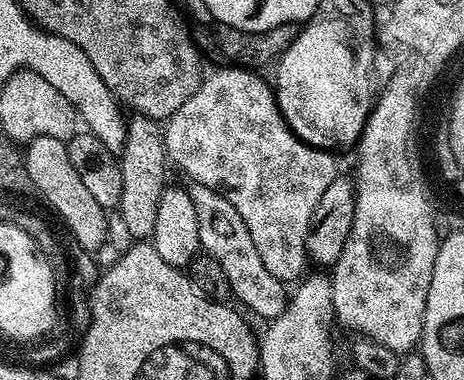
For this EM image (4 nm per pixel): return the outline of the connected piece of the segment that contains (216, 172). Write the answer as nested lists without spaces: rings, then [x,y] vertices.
[[[226,67],[228,69],[220,69],[217,73],[212,73],[201,80],[198,91],[194,91],[194,95],[190,95],[190,99],[186,99],[186,103],[182,103],[182,107],[178,107],[178,111],[174,116],[167,118],[166,124],[163,126],[162,132],[164,134],[164,151],[169,162],[172,161],[176,165],[184,165],[186,172],[192,176],[191,180],[198,185],[205,185],[211,189],[218,189],[224,194],[224,198],[231,203],[234,211],[238,211],[238,215],[242,217],[242,223],[246,225],[246,231],[250,235],[250,239],[254,243],[256,253],[260,256],[260,262],[266,271],[270,271],[275,278],[283,281],[290,280],[296,269],[296,261],[288,254],[288,232],[292,229],[292,224],[296,220],[305,216],[306,210],[310,203],[315,203],[318,199],[322,199],[322,191],[326,191],[326,187],[337,180],[336,176],[336,161],[331,157],[327,148],[316,148],[312,145],[306,144],[300,140],[299,137],[289,129],[284,116],[280,113],[280,106],[278,104],[278,97],[274,92],[273,86],[268,85],[255,72],[249,71],[244,67]]]

